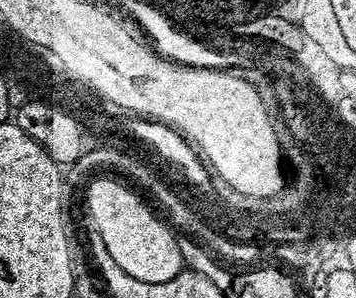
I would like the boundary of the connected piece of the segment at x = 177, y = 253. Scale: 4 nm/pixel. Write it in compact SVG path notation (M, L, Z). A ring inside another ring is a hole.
M93 180L89 184L89 216L93 219L92 227L103 238L103 246L107 246L107 254L131 274L131 278L139 278L139 282L171 282L175 274L183 270L181 251L177 245L174 229L164 220L160 220L135 193L124 188L117 180Z

